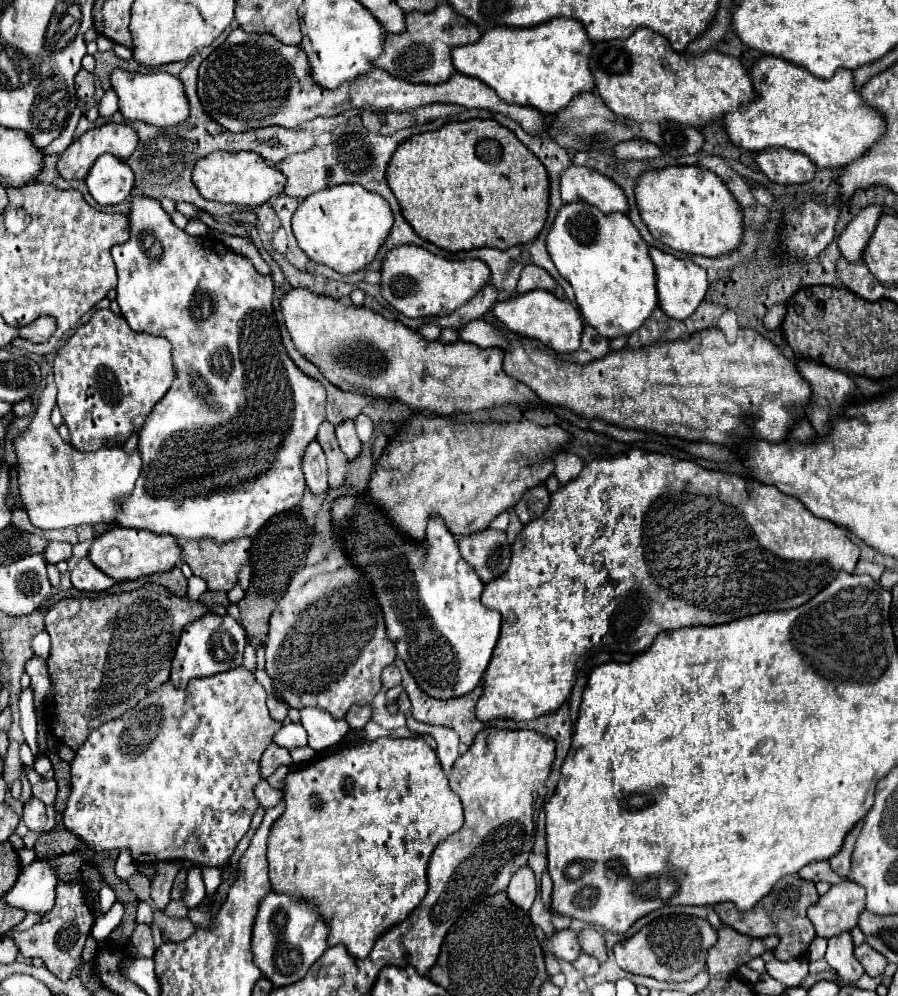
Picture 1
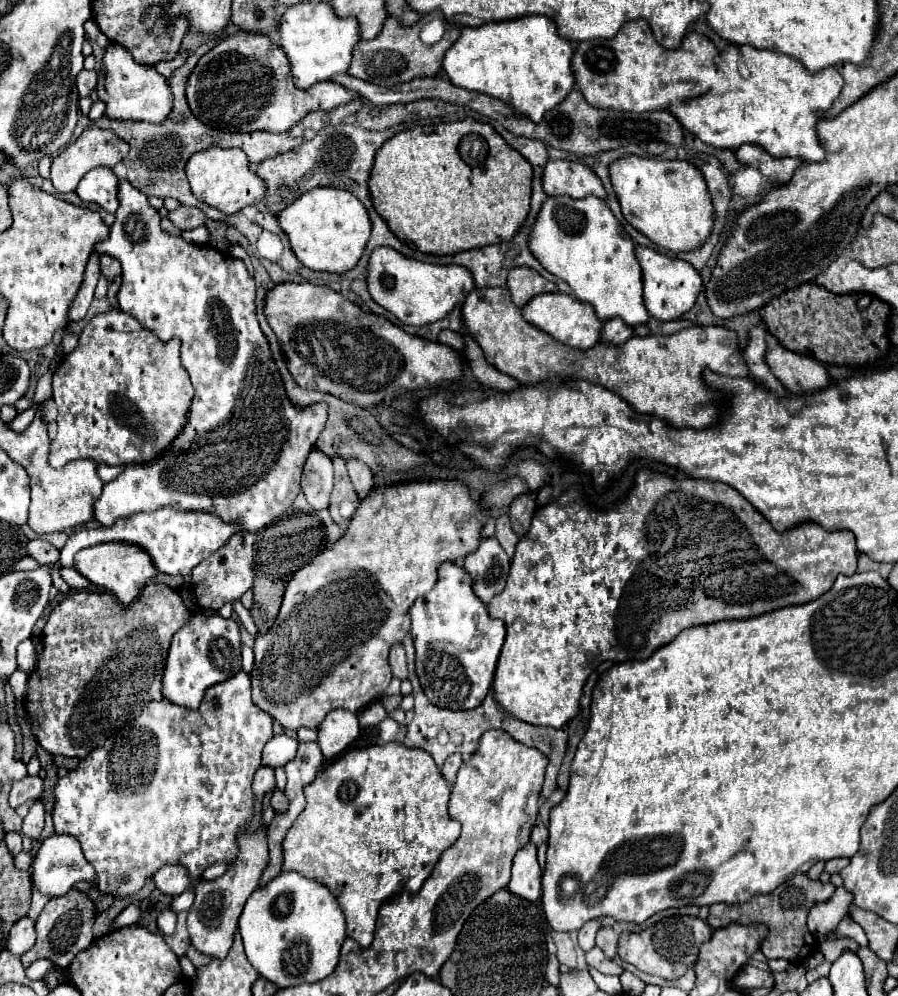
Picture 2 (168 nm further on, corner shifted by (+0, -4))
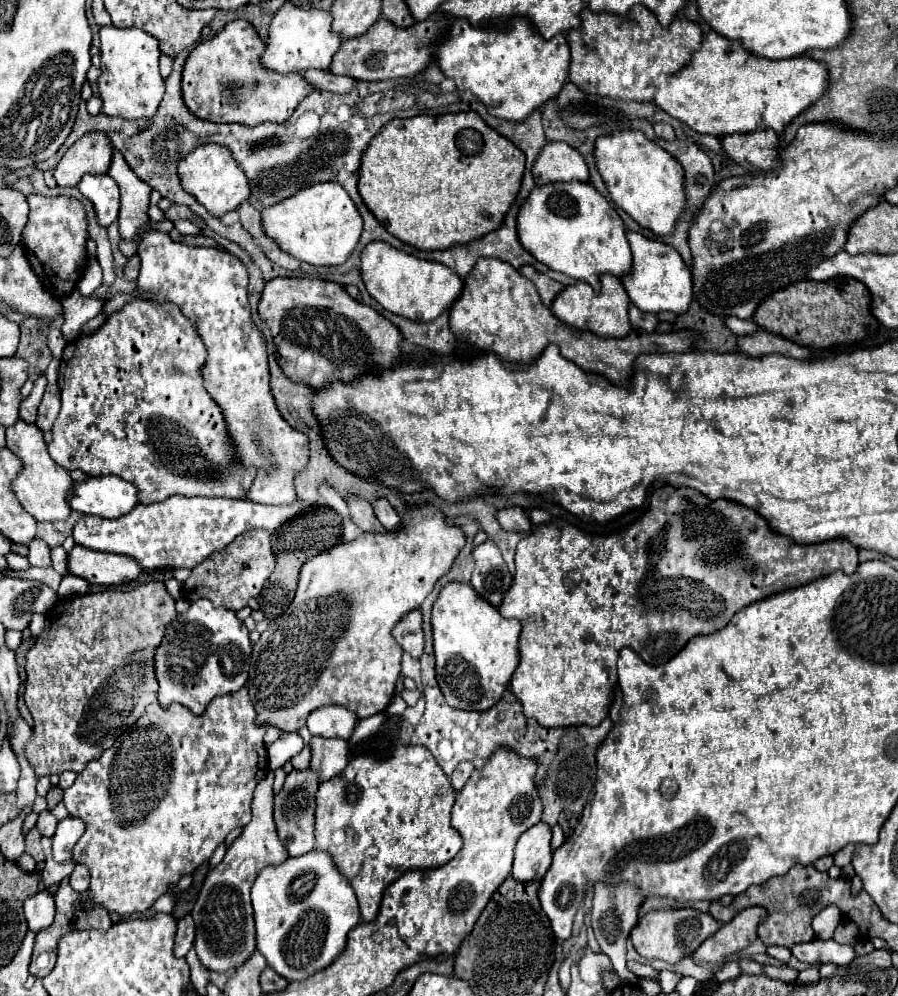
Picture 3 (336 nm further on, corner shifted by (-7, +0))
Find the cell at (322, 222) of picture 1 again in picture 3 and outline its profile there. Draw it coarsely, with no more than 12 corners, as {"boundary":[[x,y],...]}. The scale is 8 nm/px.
{"boundary":[[341,185],[263,209],[263,233],[311,265],[341,265],[363,219]]}

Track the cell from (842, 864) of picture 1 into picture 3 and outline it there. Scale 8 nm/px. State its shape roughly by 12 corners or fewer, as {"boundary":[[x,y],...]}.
{"boundary":[[855,845],[843,847],[833,855],[837,867],[845,867],[851,863]]}

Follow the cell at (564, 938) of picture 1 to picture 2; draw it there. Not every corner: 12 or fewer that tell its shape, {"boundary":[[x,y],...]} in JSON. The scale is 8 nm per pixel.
{"boundary":[[588,921],[578,931],[578,945],[582,951],[594,947],[594,935],[600,921]]}

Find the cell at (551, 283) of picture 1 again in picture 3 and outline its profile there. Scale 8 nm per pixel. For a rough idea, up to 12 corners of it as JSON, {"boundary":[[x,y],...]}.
{"boundary":[[531,265],[521,267],[537,287],[547,307],[563,291],[561,283],[537,273]]}

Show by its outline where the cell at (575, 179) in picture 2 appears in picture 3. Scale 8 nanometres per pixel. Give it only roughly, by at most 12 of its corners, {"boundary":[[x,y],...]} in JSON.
{"boundary":[[549,141],[533,163],[537,185],[587,181],[577,149]]}

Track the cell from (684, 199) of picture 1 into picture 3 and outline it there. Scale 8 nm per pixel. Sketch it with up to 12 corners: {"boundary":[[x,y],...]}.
{"boundary":[[637,129],[599,135],[613,203],[671,235],[685,209],[677,159]]}

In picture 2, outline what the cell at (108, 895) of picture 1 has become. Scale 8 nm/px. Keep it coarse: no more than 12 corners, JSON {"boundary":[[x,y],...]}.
{"boundary":[[44,839],[32,863],[34,889],[52,899],[94,881],[80,843]]}

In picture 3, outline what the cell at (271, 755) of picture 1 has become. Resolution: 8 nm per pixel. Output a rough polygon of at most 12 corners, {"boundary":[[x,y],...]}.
{"boundary":[[273,771],[251,823],[191,911],[197,957],[217,973],[257,949],[249,889],[289,857],[273,823]]}

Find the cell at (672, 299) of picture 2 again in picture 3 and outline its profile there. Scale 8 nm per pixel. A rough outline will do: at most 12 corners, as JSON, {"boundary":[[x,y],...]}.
{"boundary":[[627,229],[621,283],[641,311],[683,315],[691,271],[667,243]]}

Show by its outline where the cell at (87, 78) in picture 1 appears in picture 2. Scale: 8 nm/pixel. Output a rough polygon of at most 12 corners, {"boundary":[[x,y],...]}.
{"boundary":[[82,71],[76,79],[80,97],[90,97],[98,75]]}

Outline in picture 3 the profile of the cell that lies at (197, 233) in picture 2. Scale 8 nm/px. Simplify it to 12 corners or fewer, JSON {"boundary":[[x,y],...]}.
{"boundary":[[187,219],[175,221],[181,235],[197,235],[199,227]]}

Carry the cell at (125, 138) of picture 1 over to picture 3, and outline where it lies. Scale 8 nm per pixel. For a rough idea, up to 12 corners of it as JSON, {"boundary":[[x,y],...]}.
{"boundary":[[87,133],[67,149],[53,177],[75,187],[85,173],[109,169],[113,145]]}

